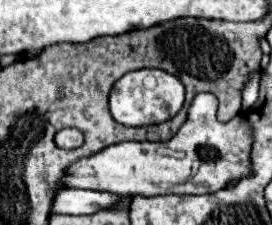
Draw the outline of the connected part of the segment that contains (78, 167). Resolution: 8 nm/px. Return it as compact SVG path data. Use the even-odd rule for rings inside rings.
M201 92L193 98L189 106L187 120L181 124L179 132L173 140L167 142L121 142L107 146L105 150L81 158L73 164L65 176L65 184L71 188L87 188L87 190L107 190L119 196L157 196L157 194L209 194L223 190L231 182L239 182L245 176L253 176L251 164L251 146L253 146L253 130L249 120L241 114L231 122L223 124L217 120L217 98L209 92Z

